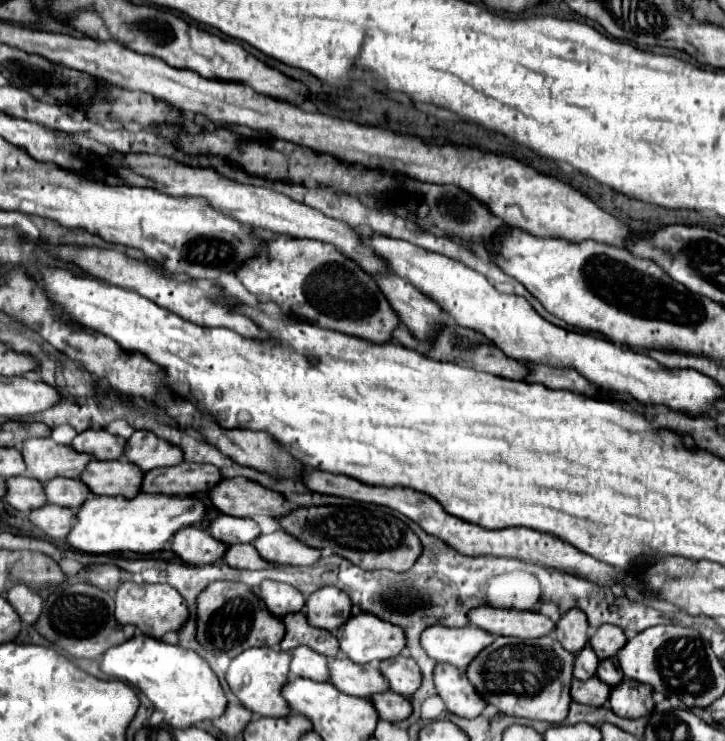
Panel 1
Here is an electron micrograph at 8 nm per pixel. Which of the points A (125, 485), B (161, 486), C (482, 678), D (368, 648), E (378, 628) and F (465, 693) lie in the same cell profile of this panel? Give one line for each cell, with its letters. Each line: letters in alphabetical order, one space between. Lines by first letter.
A
B
C
D E
F

